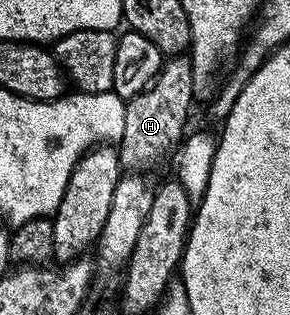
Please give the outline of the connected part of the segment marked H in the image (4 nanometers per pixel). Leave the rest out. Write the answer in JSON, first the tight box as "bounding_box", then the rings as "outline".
{"bounding_box":[117,56,195,172],"outline":[[[186,56],[165,59],[154,82],[144,92],[126,102],[124,132],[117,143],[118,163],[126,172],[150,172],[154,165],[184,138],[182,129],[190,118],[190,105],[194,102],[195,63]]]}

